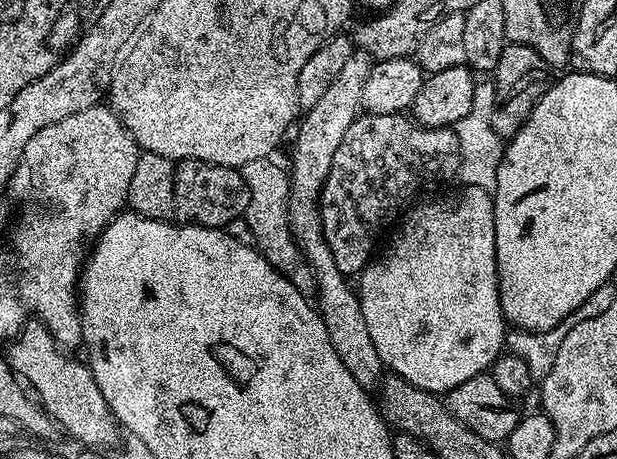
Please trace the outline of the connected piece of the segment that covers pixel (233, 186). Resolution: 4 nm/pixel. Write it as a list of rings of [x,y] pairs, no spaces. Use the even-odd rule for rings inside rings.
[[[182,159],[174,166],[176,218],[194,227],[228,228],[242,218],[247,209],[249,187],[235,167],[224,167],[198,159]],[[181,218],[181,219],[180,219]]]

